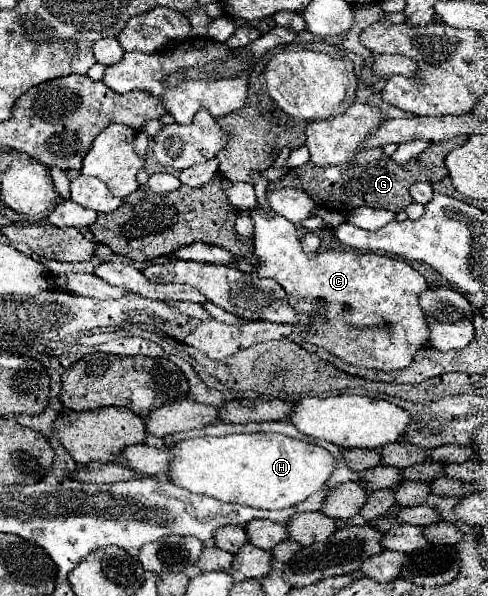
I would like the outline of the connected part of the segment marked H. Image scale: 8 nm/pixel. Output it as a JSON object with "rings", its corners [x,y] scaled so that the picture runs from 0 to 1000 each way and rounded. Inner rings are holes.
{"rings":[[[467,728],[467,732],[414,732],[414,735],[381,735],[357,745],[348,752],[348,782],[344,782],[344,802],[398,829],[422,829],[439,832],[455,842],[480,842],[496,849],[516,852],[545,852],[545,856],[570,856],[607,849],[611,842],[627,839],[635,829],[652,826],[668,815],[672,799],[684,789],[684,768],[672,755],[627,745],[619,738],[602,738],[578,728]]]}

